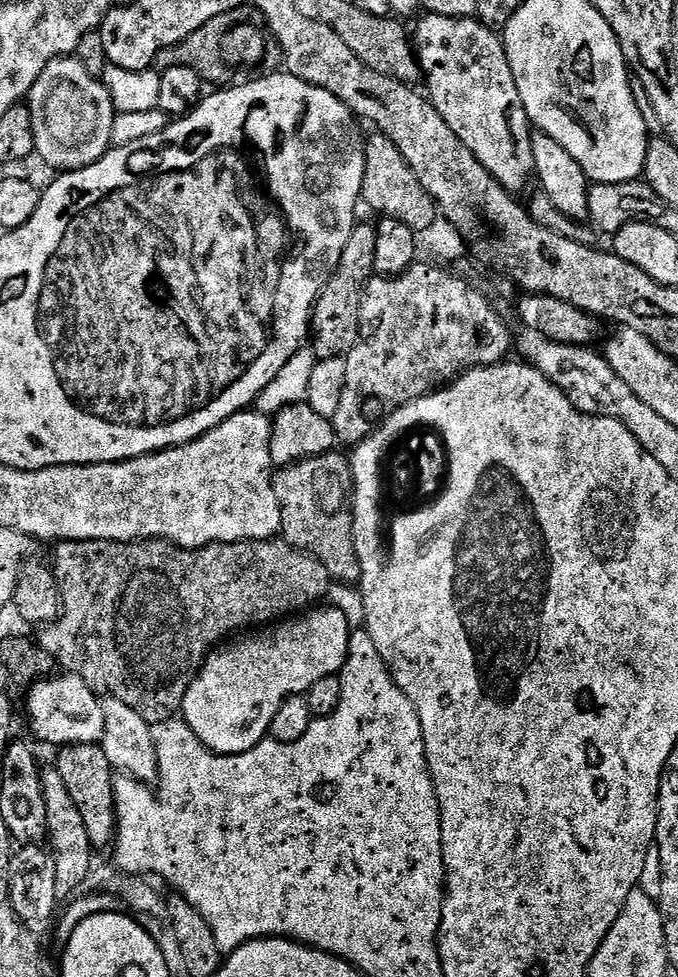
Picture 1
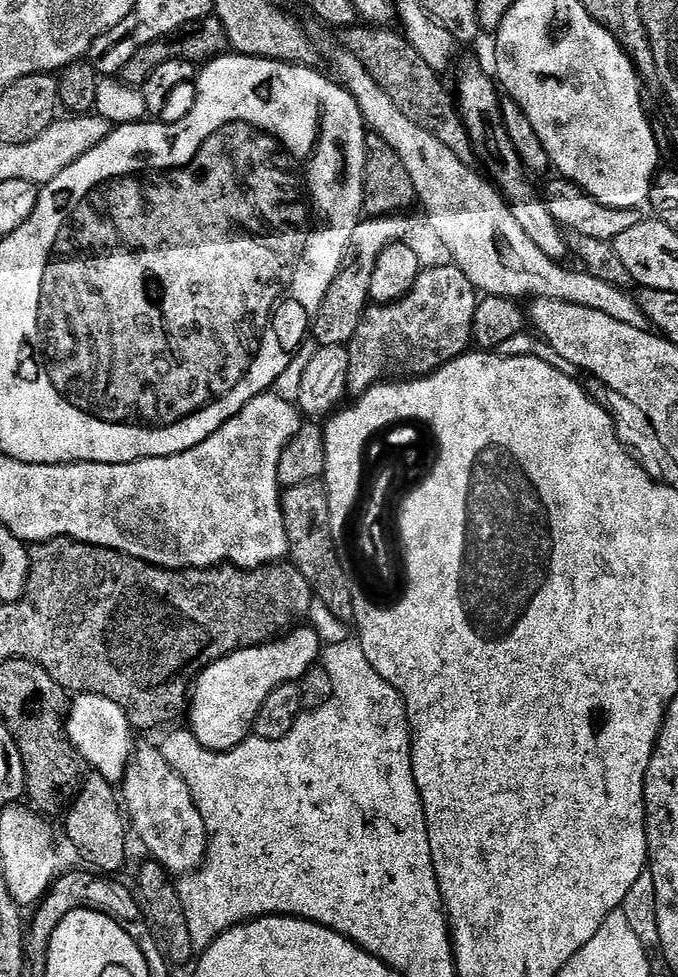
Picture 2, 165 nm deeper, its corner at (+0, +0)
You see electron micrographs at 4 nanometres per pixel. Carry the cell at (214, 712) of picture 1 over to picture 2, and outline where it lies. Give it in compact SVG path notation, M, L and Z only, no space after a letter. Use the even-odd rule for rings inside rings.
M293 627L287 634L269 640L267 644L259 644L256 648L240 648L229 656L223 656L221 660L215 660L200 673L190 692L190 712L192 708L192 732L196 735L193 736L195 743L211 749L212 752L228 752L238 747L243 740L249 739L256 716L262 710L267 696L276 687L299 681L321 659L322 643L320 644L319 634L312 628L304 627Z

